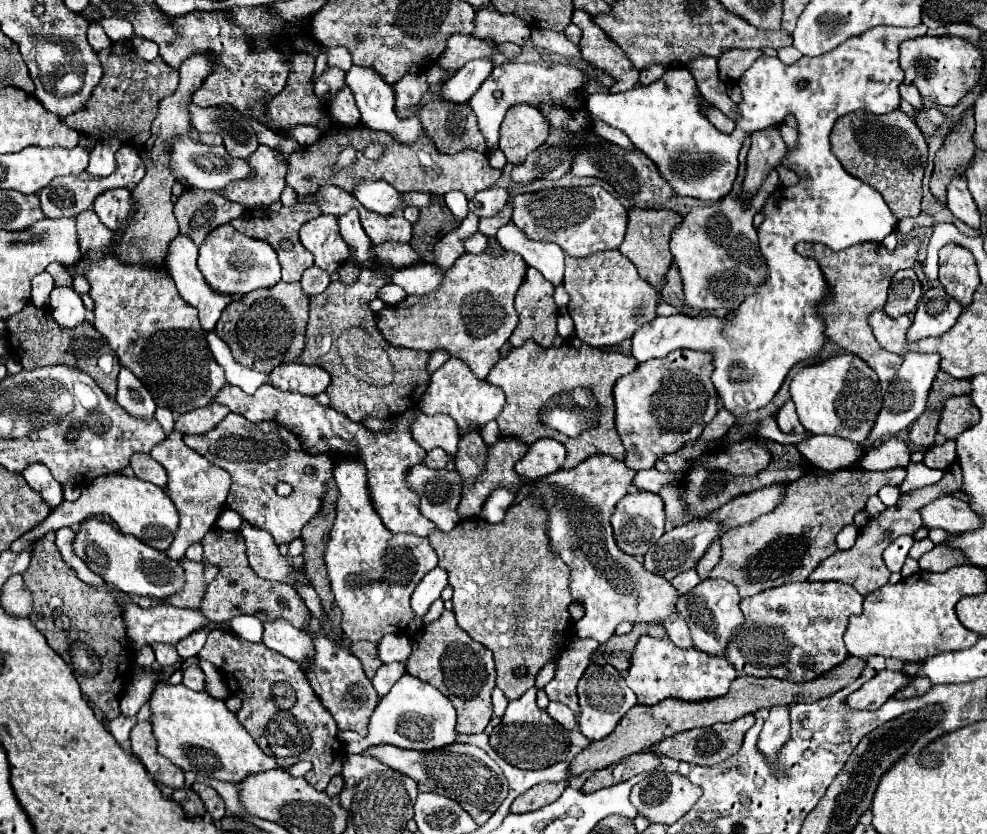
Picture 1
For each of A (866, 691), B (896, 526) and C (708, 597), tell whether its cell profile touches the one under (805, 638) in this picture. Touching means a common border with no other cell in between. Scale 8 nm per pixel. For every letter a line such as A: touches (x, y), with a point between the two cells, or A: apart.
A: apart
B: touches (838, 581)
C: touches (736, 626)

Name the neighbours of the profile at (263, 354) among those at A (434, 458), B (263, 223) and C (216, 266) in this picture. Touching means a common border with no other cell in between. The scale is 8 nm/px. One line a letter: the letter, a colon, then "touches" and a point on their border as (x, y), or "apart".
A: apart
B: touches (290, 282)
C: touches (263, 287)

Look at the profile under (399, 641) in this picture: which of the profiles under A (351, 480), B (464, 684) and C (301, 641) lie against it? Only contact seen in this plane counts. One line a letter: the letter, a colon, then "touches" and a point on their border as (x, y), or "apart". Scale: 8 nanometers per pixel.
A: touches (391, 634)
B: touches (411, 649)
C: apart

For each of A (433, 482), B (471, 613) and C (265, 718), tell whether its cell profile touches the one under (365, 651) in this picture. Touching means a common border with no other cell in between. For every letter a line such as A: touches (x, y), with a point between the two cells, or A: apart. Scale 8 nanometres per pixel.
A: apart
B: apart
C: apart

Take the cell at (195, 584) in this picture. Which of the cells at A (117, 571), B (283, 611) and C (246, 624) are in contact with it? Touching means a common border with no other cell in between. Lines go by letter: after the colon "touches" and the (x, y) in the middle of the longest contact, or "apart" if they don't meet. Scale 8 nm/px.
A: touches (179, 589)
B: touches (202, 598)
C: apart

